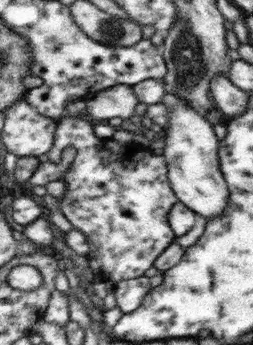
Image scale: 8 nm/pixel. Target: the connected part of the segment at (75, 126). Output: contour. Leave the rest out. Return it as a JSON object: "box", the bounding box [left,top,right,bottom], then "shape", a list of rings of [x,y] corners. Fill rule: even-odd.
{"box":[46,117,178,284],"shape":[[[60,117],[56,122],[54,144],[51,151],[46,152],[48,162],[58,163],[62,149],[68,146],[74,147],[76,153],[62,176],[66,190],[56,198],[56,207],[76,231],[84,233],[89,249],[85,255],[87,267],[93,277],[110,284],[144,276],[146,269],[152,267],[156,257],[170,246],[174,237],[170,231],[170,221],[166,221],[166,213],[170,213],[178,198],[168,181],[164,156],[152,154],[149,147],[133,142],[122,145],[111,138],[99,138],[92,133],[92,125],[86,123],[86,119],[82,121]]]}

